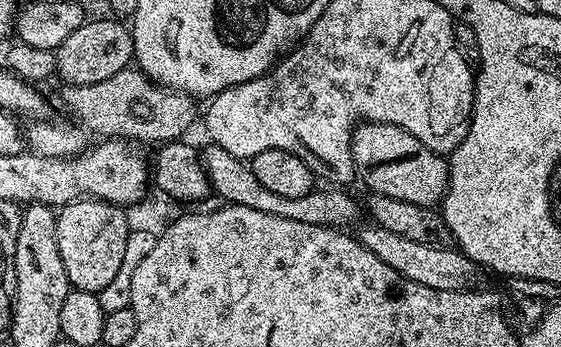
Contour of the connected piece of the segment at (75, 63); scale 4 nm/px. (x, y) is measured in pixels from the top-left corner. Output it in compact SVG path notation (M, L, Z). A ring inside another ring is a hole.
M89 19L62 46L54 51L56 54L56 76L64 79L68 86L86 86L94 82L106 82L106 78L114 78L123 68L129 67L133 59L130 28L127 23L119 24L119 19L92 20Z

